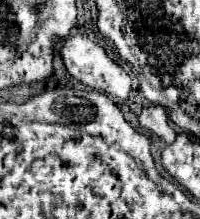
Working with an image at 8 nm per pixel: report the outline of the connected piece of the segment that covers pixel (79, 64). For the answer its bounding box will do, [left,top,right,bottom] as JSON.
[60,34,132,98]

